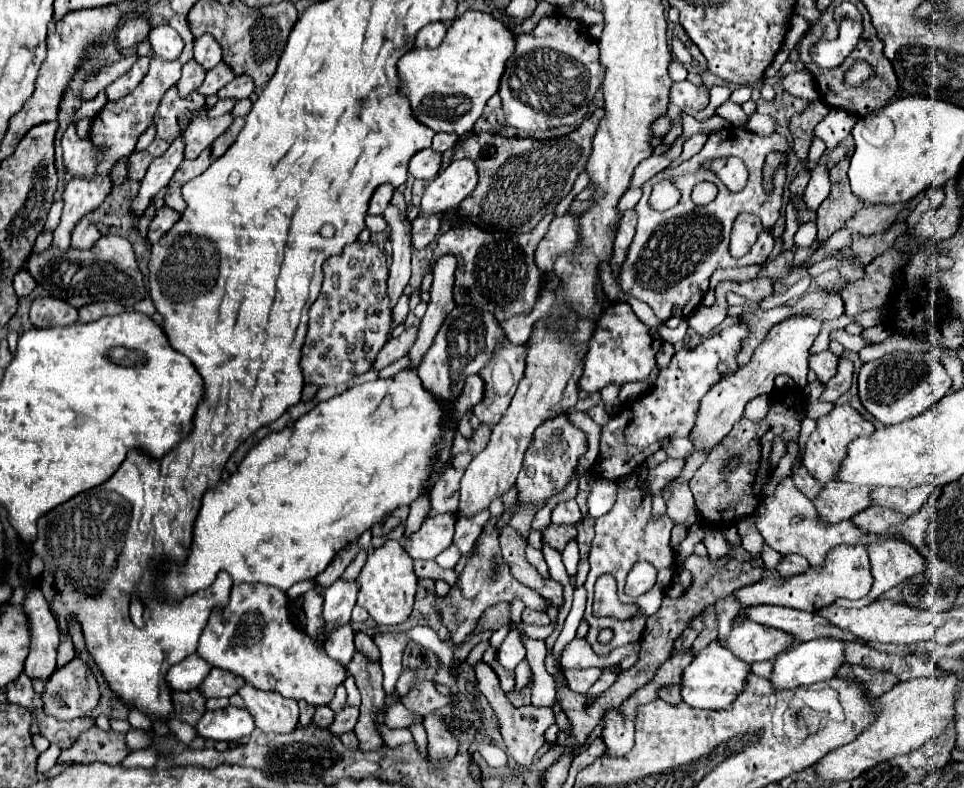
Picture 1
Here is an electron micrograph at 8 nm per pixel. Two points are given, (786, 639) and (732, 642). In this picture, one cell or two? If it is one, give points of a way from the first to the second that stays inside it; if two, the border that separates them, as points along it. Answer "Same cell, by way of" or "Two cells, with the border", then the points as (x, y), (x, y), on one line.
Same cell, by way of (750, 631)

